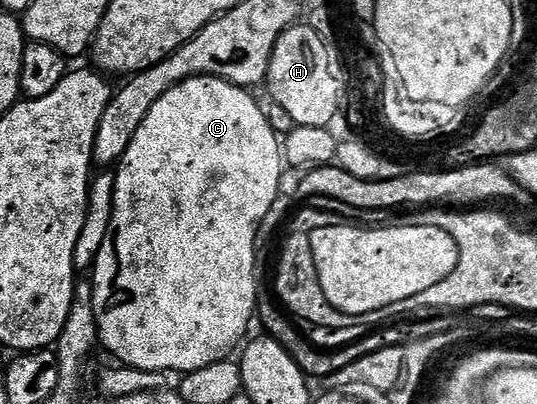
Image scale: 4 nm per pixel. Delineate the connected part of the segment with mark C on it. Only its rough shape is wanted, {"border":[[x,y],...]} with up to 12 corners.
{"border":[[192,77],[115,166],[91,270],[122,366],[194,373],[257,312],[283,145]]}

